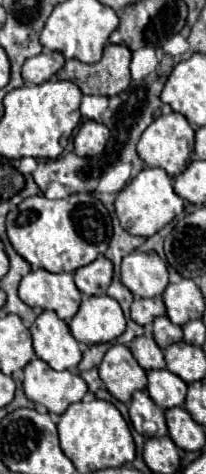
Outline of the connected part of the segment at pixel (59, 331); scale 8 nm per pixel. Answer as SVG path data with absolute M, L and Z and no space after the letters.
M45 310L37 316L37 320L31 324L31 336L33 336L33 350L37 358L47 362L53 370L73 370L81 362L81 346L71 336L69 326L51 310Z

